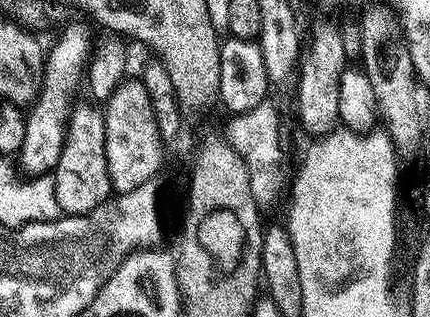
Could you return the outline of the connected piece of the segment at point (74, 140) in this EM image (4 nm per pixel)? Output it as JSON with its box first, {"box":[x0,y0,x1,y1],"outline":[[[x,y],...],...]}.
{"box":[52,103,111,215],"outline":[[[81,103],[78,107],[76,104],[70,110],[65,124],[65,144],[52,172],[55,201],[59,201],[59,209],[66,215],[85,215],[103,205],[111,195],[105,148],[105,117],[100,106],[89,103]]]}

